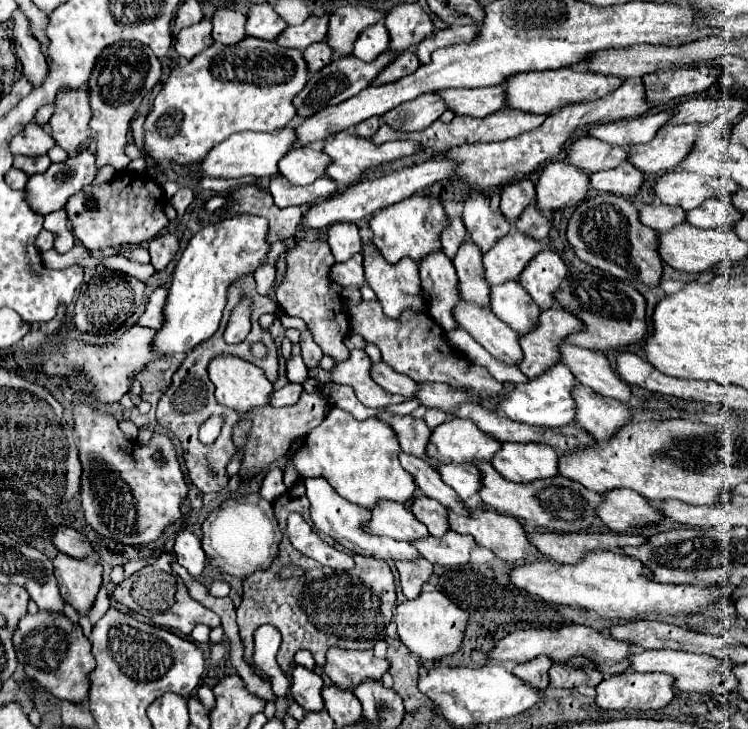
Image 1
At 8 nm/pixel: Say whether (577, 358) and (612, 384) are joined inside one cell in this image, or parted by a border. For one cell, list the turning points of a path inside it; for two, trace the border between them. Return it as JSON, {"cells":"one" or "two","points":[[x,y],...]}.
{"cells":"one","points":[[581,355]]}

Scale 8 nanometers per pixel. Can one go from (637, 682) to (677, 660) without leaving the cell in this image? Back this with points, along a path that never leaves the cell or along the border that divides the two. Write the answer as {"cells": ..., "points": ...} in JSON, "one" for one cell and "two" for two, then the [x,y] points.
{"cells":"two","points":[[630,668],[632,670],[638,671],[639,673],[659,672],[670,675],[672,677],[672,686],[675,687],[675,689],[678,692]]}

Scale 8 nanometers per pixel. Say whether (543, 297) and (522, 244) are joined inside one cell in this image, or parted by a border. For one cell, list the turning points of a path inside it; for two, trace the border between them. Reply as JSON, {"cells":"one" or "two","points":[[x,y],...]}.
{"cells":"two","points":[[518,280],[525,267],[539,253],[546,250],[555,250]]}

